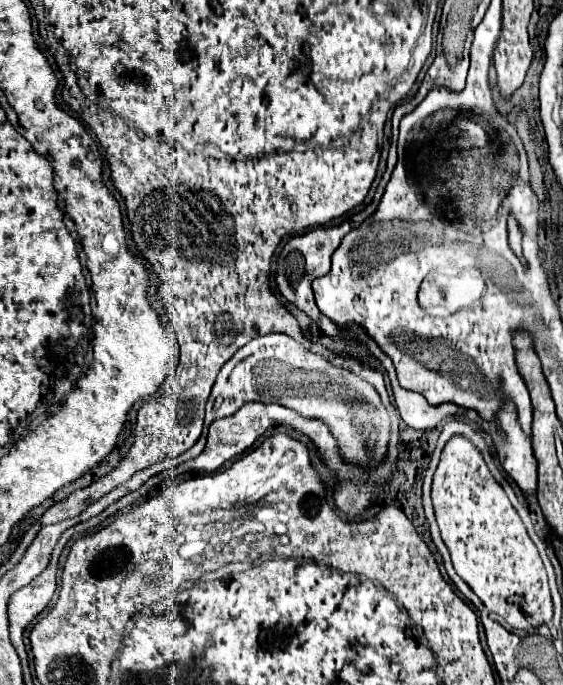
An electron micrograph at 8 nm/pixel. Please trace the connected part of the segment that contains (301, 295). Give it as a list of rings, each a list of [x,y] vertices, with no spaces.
[[[361,213],[353,215],[353,221],[347,219],[339,225],[331,225],[331,227],[317,227],[313,231],[307,231],[303,235],[295,235],[291,239],[287,239],[287,243],[283,245],[281,253],[279,253],[279,259],[277,259],[277,271],[275,271],[275,287],[277,291],[289,301],[293,303],[297,309],[301,309],[305,315],[309,315],[325,335],[333,337],[333,341],[341,341],[341,339],[347,339],[343,331],[335,329],[335,325],[315,307],[315,299],[313,299],[313,289],[311,289],[311,283],[313,279],[325,275],[331,267],[331,253],[339,247],[343,235],[347,231],[351,231],[353,227],[357,227],[361,223]]]

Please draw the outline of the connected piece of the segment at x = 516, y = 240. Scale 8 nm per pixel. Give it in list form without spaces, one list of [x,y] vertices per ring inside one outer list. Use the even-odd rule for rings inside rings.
[[[509,219],[509,245],[515,251],[515,255],[521,257],[521,231],[515,223],[515,219]]]

